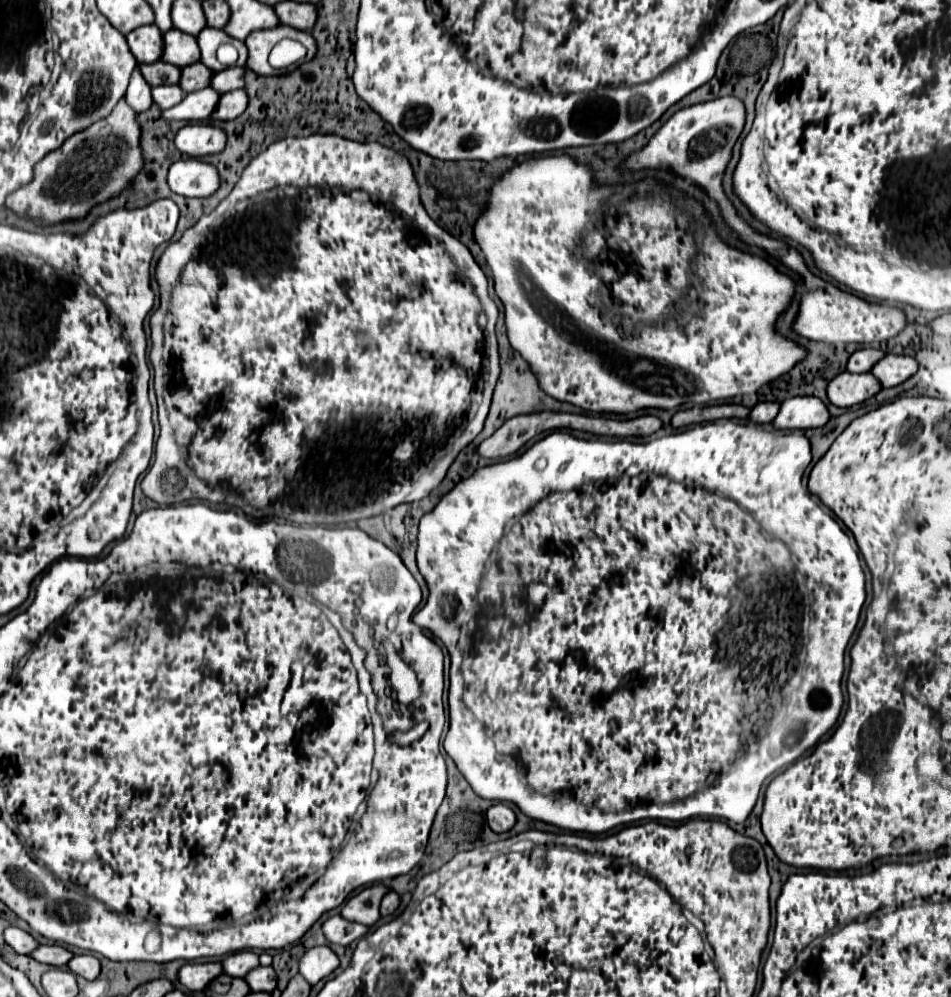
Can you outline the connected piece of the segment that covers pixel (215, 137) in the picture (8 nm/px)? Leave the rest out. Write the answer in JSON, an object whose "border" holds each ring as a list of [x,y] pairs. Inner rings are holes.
{"border":[[[186,125],[176,135],[176,147],[190,157],[206,157],[226,147],[226,131],[214,125]]]}

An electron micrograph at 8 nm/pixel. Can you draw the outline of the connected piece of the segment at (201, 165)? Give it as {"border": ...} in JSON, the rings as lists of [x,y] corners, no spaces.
{"border":[[[180,159],[168,171],[168,185],[184,197],[210,197],[220,187],[218,169],[200,159]]]}

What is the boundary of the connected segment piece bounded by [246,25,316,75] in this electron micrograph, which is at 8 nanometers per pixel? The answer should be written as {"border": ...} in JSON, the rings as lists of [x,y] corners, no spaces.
{"border":[[[278,25],[274,29],[266,29],[266,31],[254,31],[248,35],[246,39],[246,47],[248,47],[248,63],[246,67],[258,75],[278,75],[282,71],[270,67],[268,63],[268,55],[272,51],[272,47],[282,41],[282,39],[296,39],[300,41],[306,49],[308,49],[308,57],[306,61],[310,61],[316,55],[316,41],[308,31],[300,31],[288,25]]]}

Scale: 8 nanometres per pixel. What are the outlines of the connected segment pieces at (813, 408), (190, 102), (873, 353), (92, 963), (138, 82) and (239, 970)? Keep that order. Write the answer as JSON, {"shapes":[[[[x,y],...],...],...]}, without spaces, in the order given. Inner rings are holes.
{"shapes":[[[[790,397],[780,405],[780,413],[774,419],[774,427],[776,429],[812,429],[812,427],[824,427],[828,419],[830,419],[830,413],[818,397]]],[[[200,89],[194,93],[186,93],[182,103],[162,113],[164,119],[186,119],[186,121],[204,121],[210,119],[214,107],[218,105],[218,93],[214,89]]],[[[858,349],[848,359],[848,371],[850,373],[866,373],[870,371],[886,353],[880,349]]],[[[76,955],[70,963],[68,963],[70,971],[92,981],[100,975],[100,961],[94,955]]],[[[136,69],[136,71],[132,73],[132,77],[130,77],[130,85],[128,85],[128,93],[126,93],[128,105],[130,105],[134,111],[138,111],[138,113],[150,109],[150,105],[154,103],[152,97],[150,97],[150,89],[152,89],[152,87],[146,83],[146,79],[144,79],[142,73],[140,73],[140,69]]],[[[238,951],[230,957],[226,957],[222,961],[224,965],[224,973],[230,977],[246,977],[246,973],[250,973],[250,969],[256,969],[260,965],[258,961],[258,953],[252,951]]]]}

